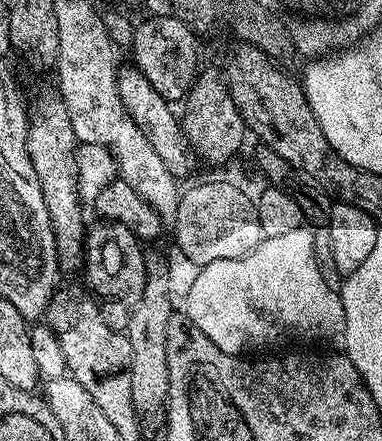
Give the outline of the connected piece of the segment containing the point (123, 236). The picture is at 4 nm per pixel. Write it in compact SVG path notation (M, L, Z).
M97 222L94 228L92 225L88 229L85 238L83 273L85 272L86 278L89 279L88 287L102 301L118 300L132 306L139 302L139 298L143 298L145 252L137 245L137 239L139 239L138 233L122 224Z

